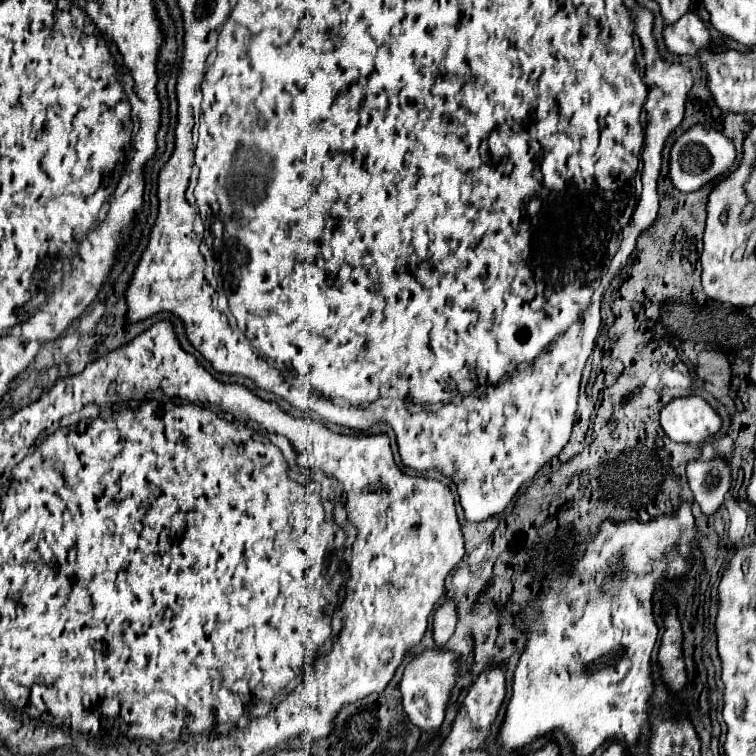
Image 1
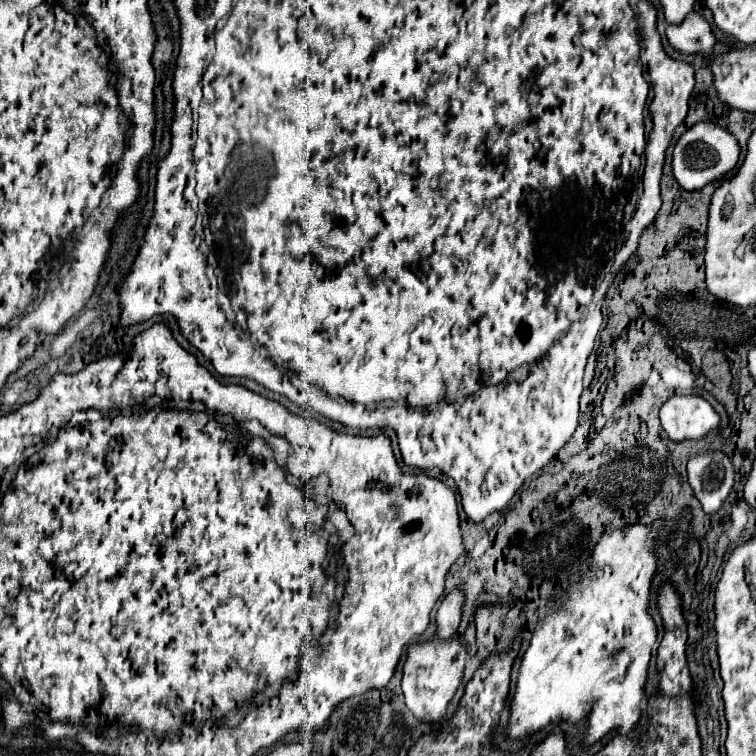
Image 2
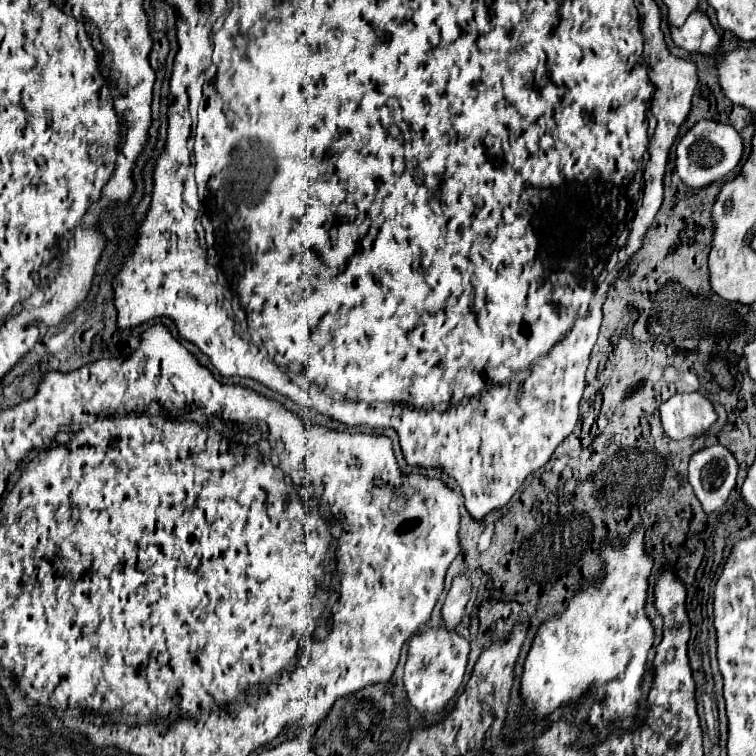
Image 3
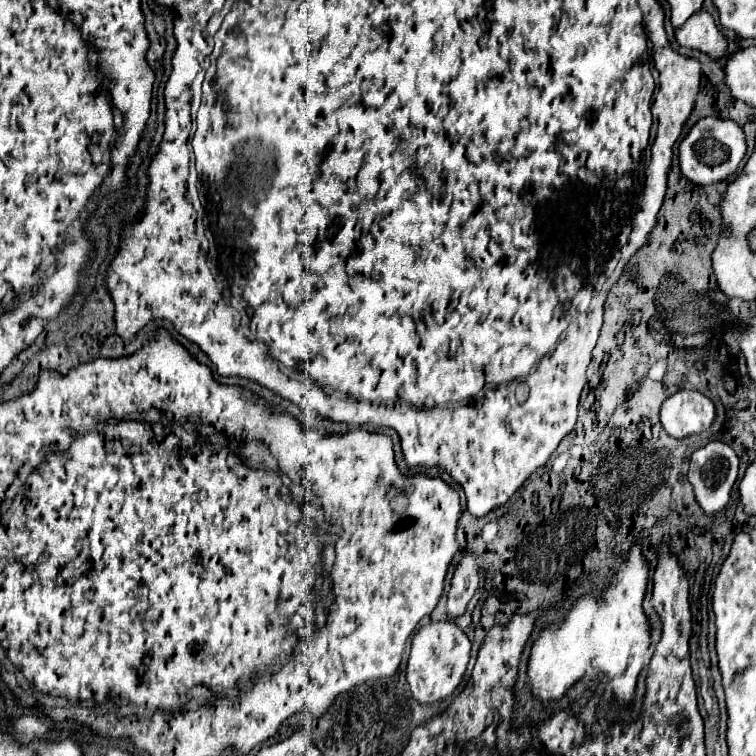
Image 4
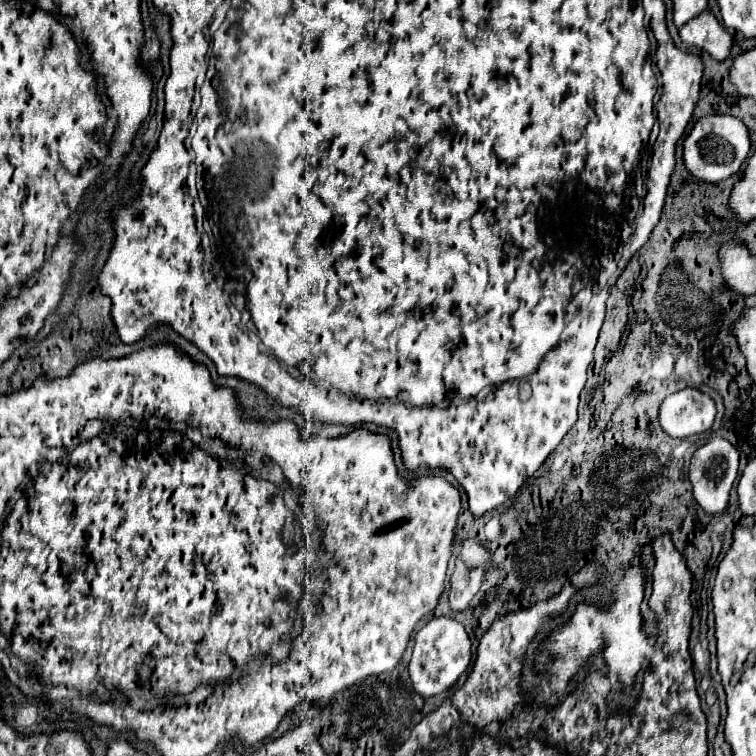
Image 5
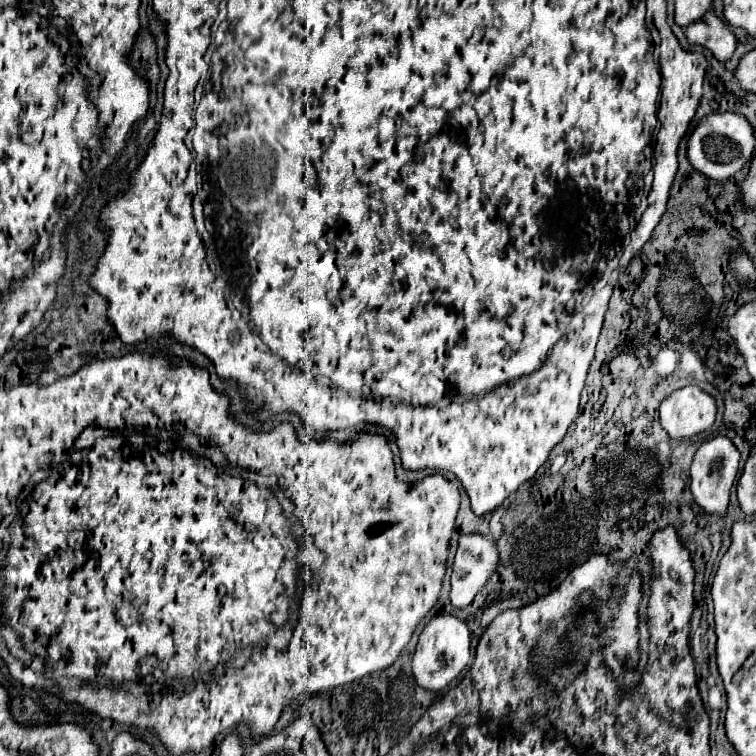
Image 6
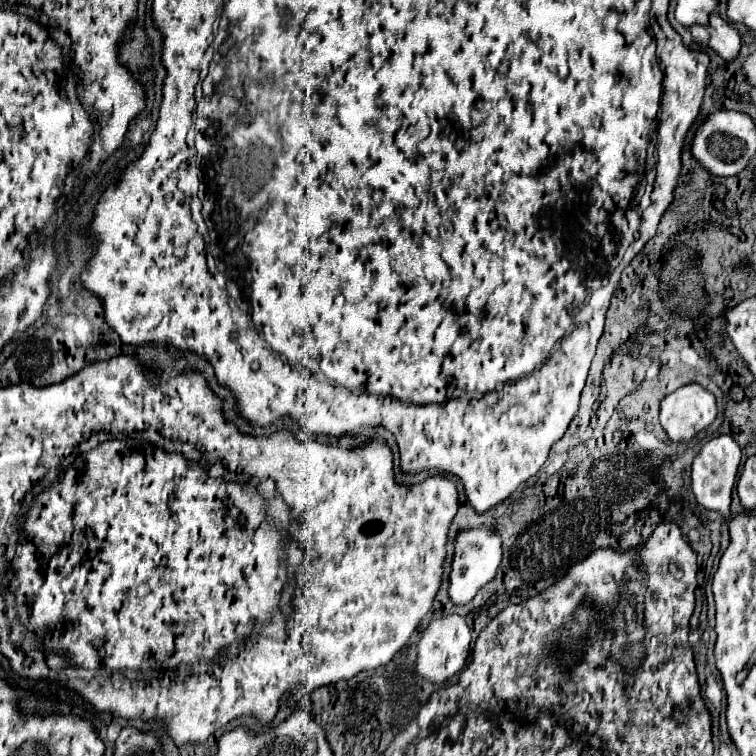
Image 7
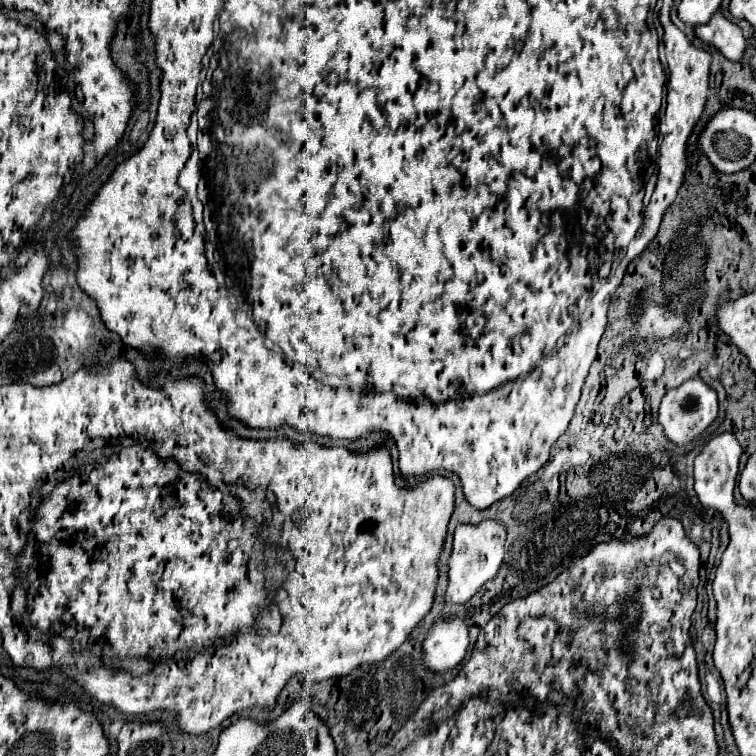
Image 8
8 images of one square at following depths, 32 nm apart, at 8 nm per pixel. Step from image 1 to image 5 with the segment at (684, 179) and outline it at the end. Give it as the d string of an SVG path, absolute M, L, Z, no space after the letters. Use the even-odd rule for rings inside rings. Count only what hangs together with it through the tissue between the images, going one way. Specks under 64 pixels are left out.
M712 114L700 118L684 142L684 162L692 176L704 182L720 182L740 170L752 148L746 124L732 114Z

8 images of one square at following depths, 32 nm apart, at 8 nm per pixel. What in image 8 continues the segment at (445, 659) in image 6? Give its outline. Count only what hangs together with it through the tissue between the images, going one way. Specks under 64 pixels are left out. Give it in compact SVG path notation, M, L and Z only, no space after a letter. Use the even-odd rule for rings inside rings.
M462 618L438 620L424 640L424 666L444 674L462 664L468 650L468 628Z

